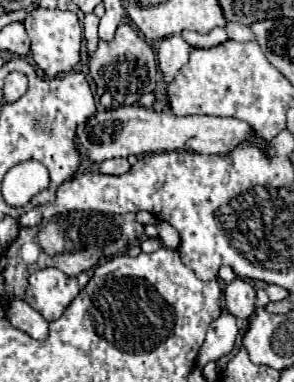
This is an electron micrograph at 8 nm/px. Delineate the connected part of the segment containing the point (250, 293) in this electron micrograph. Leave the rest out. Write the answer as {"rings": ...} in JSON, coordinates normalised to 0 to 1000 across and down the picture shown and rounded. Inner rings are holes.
{"rings":[[[799,728],[786,743],[772,743],[759,775],[772,812],[813,838],[840,838],[867,812],[867,754],[820,728]]]}

